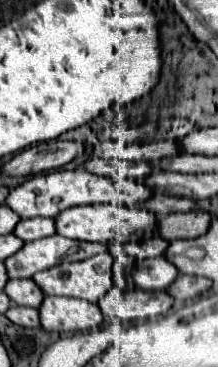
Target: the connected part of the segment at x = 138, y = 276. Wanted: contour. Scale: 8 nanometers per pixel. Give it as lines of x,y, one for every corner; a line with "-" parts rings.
153,257
153,259
137,261
131,279
141,289
157,291
157,289
167,289
177,279
177,275
179,271
171,261
167,261
165,257

